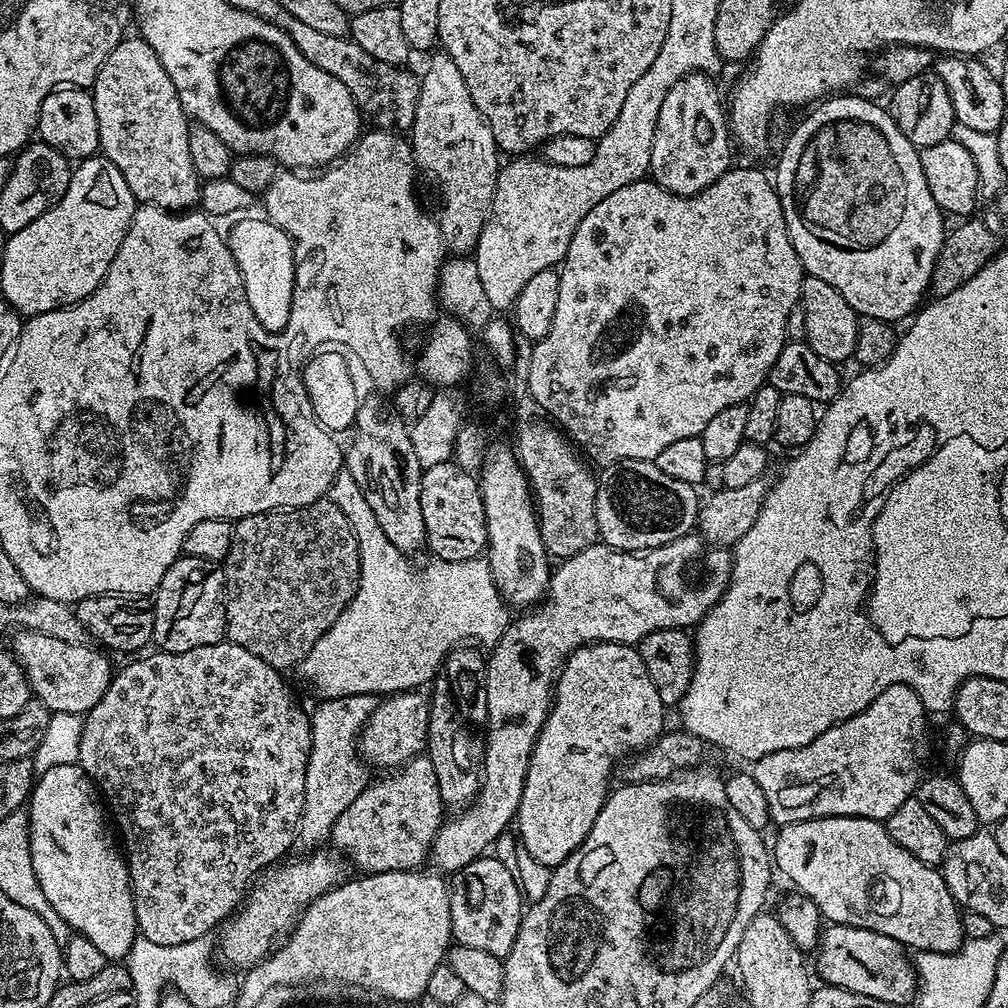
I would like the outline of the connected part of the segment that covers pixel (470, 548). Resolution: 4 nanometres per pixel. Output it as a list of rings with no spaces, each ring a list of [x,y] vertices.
[[[455,462],[422,471],[422,522],[426,522],[426,548],[437,560],[462,562],[477,559],[488,543],[488,519],[479,479]]]

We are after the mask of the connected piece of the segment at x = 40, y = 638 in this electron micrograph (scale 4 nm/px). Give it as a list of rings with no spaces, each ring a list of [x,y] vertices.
[[[20,630],[15,635],[10,651],[24,669],[31,695],[41,700],[51,713],[87,714],[99,702],[102,694],[106,694],[114,675],[114,667],[99,647],[88,642],[58,642],[58,638],[50,638],[31,630]]]

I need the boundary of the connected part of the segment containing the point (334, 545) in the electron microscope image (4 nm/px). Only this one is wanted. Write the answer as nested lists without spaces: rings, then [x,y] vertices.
[[[325,498],[304,508],[273,510],[235,521],[230,554],[226,554],[222,567],[227,639],[250,654],[258,654],[272,668],[295,669],[354,598],[360,581],[360,547],[346,514]]]

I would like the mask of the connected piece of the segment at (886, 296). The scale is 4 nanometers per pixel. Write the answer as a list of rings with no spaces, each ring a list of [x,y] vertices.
[[[848,94],[833,95],[831,98],[825,99],[819,106],[816,106],[821,106],[821,108],[813,107],[811,109],[813,112],[810,113],[809,116],[806,117],[805,120],[802,121],[801,124],[789,134],[788,141],[785,142],[784,149],[782,149],[780,152],[780,161],[778,161],[776,164],[776,176],[774,172],[776,193],[782,202],[782,214],[786,218],[786,230],[790,234],[790,242],[794,246],[794,250],[802,262],[805,273],[807,273],[807,275],[813,276],[814,278],[822,278],[822,282],[830,282],[830,286],[834,286],[834,290],[838,290],[838,294],[842,294],[842,298],[846,298],[846,302],[850,302],[850,306],[854,311],[856,311],[857,317],[869,316],[870,318],[882,318],[883,320],[887,320],[889,322],[897,322],[896,320],[902,319],[903,316],[909,315],[908,317],[911,317],[913,313],[915,313],[917,309],[921,307],[922,301],[920,301],[920,299],[923,298],[924,292],[926,296],[926,293],[929,291],[930,285],[932,283],[934,262],[938,258],[938,250],[942,246],[942,242],[944,241],[946,235],[946,227],[944,228],[944,220],[946,221],[946,216],[945,213],[941,212],[938,202],[934,202],[934,194],[930,194],[930,186],[926,186],[926,174],[922,174],[922,162],[920,161],[918,149],[912,145],[911,142],[909,142],[909,140],[906,138],[906,134],[902,134],[902,130],[898,130],[898,126],[894,122],[891,111],[889,111],[885,105],[883,108],[883,103],[874,100],[864,100],[862,97],[855,94],[849,94],[849,96],[844,95]]]

